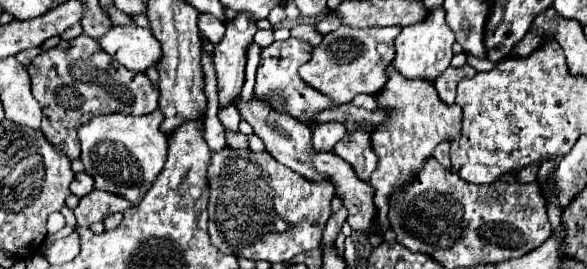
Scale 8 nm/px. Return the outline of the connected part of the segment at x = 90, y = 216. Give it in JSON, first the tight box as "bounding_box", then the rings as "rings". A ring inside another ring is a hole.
{"bounding_box":[74,189,132,227],"rings":[[[94,189],[90,195],[80,199],[78,207],[74,209],[74,215],[78,219],[78,227],[90,227],[92,223],[104,221],[104,217],[112,213],[120,213],[128,207],[132,207],[132,203],[126,201],[124,197]]]}

